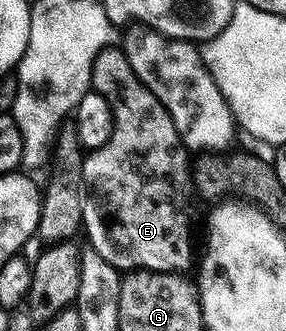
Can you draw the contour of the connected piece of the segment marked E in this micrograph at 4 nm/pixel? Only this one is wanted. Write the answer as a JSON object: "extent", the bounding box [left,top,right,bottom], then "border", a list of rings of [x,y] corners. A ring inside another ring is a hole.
{"extent":[81,47,195,273],"border":[[[106,47],[99,51],[99,55],[93,64],[91,71],[91,89],[97,93],[109,104],[109,110],[113,116],[113,126],[111,127],[111,135],[107,139],[107,143],[103,143],[103,147],[85,153],[85,162],[81,168],[81,180],[83,189],[87,196],[84,198],[81,206],[81,219],[83,222],[84,236],[89,236],[92,252],[98,253],[108,265],[113,265],[118,271],[144,271],[146,273],[180,273],[186,272],[185,268],[189,264],[194,264],[195,253],[193,257],[193,193],[195,194],[195,173],[189,169],[190,150],[185,148],[181,142],[179,131],[175,127],[175,123],[171,119],[171,115],[163,107],[163,103],[159,103],[159,99],[155,99],[155,95],[151,95],[151,91],[141,82],[139,75],[135,75],[135,71],[131,71],[131,63],[127,59],[124,48]]]}

